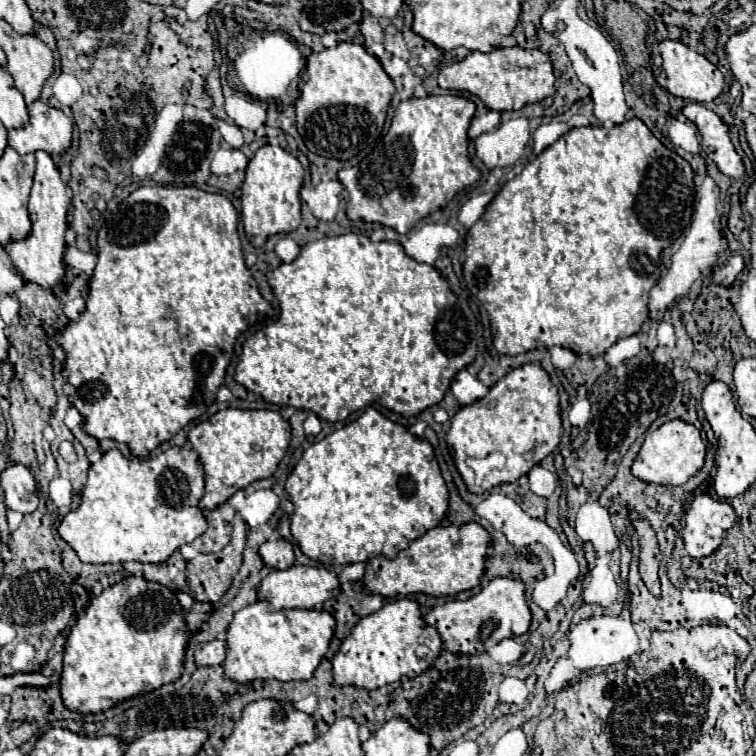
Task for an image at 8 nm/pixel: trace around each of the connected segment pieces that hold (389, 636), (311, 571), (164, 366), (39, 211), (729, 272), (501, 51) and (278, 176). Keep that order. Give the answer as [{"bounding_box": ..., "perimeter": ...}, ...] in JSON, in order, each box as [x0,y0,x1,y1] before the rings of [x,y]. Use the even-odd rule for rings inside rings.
[{"bounding_box":[333,598,441,690],"perimeter":[[[397,598],[383,604],[381,610],[361,618],[351,634],[343,640],[339,652],[333,658],[333,676],[335,684],[357,686],[375,690],[385,684],[399,682],[401,678],[415,678],[427,668],[431,668],[433,660],[441,654],[441,638],[439,632],[423,620],[421,606],[417,600]],[[425,644],[431,650],[431,660],[423,660],[415,656],[415,648]]]},{"bounding_box":[259,566,341,610],"perimeter":[[[291,566],[287,570],[273,570],[259,586],[259,598],[269,600],[273,610],[281,608],[321,608],[325,600],[335,598],[341,592],[337,574],[317,566]]]},{"bounding_box":[55,186,273,456],"perimeter":[[[141,186],[135,192],[131,192],[121,204],[115,216],[107,218],[105,226],[99,230],[97,246],[99,246],[99,260],[93,272],[91,290],[87,294],[87,306],[81,312],[81,318],[73,324],[69,324],[65,330],[61,330],[55,340],[61,344],[67,352],[65,358],[65,370],[67,370],[67,382],[75,386],[75,392],[69,396],[71,404],[83,414],[85,418],[85,432],[95,436],[97,440],[111,438],[117,442],[125,442],[135,456],[147,456],[151,450],[155,450],[161,442],[171,440],[183,426],[187,426],[191,420],[199,418],[207,408],[215,402],[215,394],[219,386],[223,384],[225,370],[233,356],[233,344],[239,338],[241,332],[245,332],[255,322],[261,322],[265,318],[273,318],[273,306],[259,294],[257,284],[245,266],[239,234],[237,234],[237,210],[233,208],[231,200],[221,194],[211,194],[195,186]]]},{"bounding_box":[5,150,71,290],"perimeter":[[[43,150],[35,152],[35,156],[37,156],[37,172],[33,180],[31,198],[29,198],[29,218],[31,218],[33,230],[23,242],[9,242],[5,250],[13,266],[17,268],[17,272],[27,282],[35,282],[45,290],[55,290],[65,278],[63,254],[65,254],[65,230],[67,230],[67,212],[71,204],[71,192],[67,192],[67,186],[63,184],[51,156]]]},{"bounding_box":[713,254,745,286],"perimeter":[[[733,254],[725,266],[721,266],[719,270],[715,270],[713,282],[719,284],[719,286],[731,286],[743,268],[745,268],[743,256],[741,254]]]},{"bounding_box":[439,46,555,110],"perimeter":[[[521,46],[497,48],[493,52],[471,52],[465,60],[455,62],[439,72],[439,86],[475,94],[489,110],[519,110],[525,104],[541,102],[555,94],[555,76],[549,54],[541,50],[525,50]]]},{"bounding_box":[241,144,305,246],"perimeter":[[[265,144],[249,160],[245,182],[241,186],[241,218],[245,234],[253,246],[263,246],[273,234],[291,232],[301,224],[301,198],[299,190],[303,184],[305,170],[301,162],[281,146]]]}]

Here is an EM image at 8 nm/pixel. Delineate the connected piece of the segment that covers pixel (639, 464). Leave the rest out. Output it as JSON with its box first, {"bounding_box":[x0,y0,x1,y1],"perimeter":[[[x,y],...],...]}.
{"bounding_box":[631,420,705,486],"perimeter":[[[671,420],[645,436],[645,442],[631,466],[631,472],[633,476],[649,484],[681,486],[701,470],[703,460],[705,460],[705,442],[701,440],[699,430],[689,422]]]}

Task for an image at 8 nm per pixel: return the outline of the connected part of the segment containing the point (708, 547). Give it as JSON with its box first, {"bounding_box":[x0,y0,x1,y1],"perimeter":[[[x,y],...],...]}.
{"bounding_box":[683,494,735,558],"perimeter":[[[707,494],[697,496],[685,516],[683,542],[691,558],[713,554],[725,538],[725,532],[735,524],[735,512],[729,502],[713,500]]]}

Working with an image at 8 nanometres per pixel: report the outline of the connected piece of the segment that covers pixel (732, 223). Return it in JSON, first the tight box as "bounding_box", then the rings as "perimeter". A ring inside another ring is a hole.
{"bounding_box":[727,196,745,234],"perimeter":[[[731,196],[731,212],[729,212],[729,222],[727,222],[729,230],[733,234],[741,234],[741,230],[745,228],[745,220],[743,220],[743,210],[741,210],[741,202],[737,196]]]}

